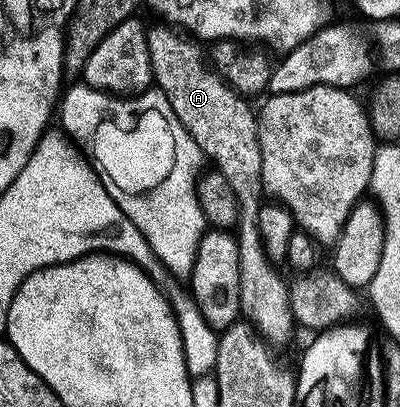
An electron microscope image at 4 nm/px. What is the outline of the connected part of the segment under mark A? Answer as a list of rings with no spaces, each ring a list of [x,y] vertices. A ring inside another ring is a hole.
[[[156,23],[147,30],[150,47],[150,63],[155,88],[161,89],[174,107],[174,115],[190,131],[194,143],[209,162],[213,161],[215,172],[224,176],[234,191],[234,199],[240,204],[240,218],[234,226],[238,243],[238,287],[240,288],[240,311],[249,325],[273,346],[284,345],[292,337],[294,318],[292,304],[288,299],[289,284],[280,278],[277,266],[266,255],[262,235],[258,233],[258,211],[266,194],[262,183],[262,151],[258,143],[257,114],[249,102],[235,89],[227,85],[220,74],[212,68],[209,58],[202,50],[201,42],[189,34],[167,24]]]

